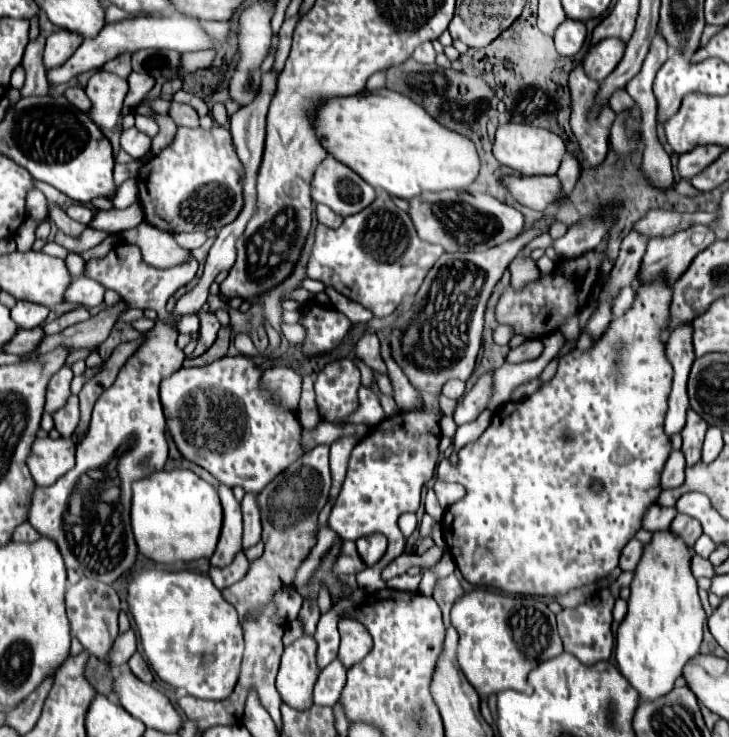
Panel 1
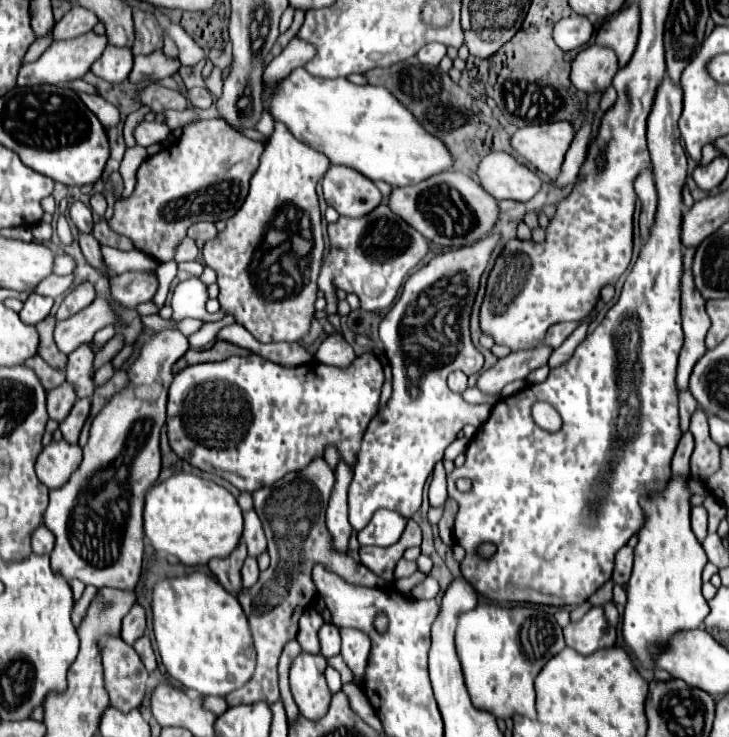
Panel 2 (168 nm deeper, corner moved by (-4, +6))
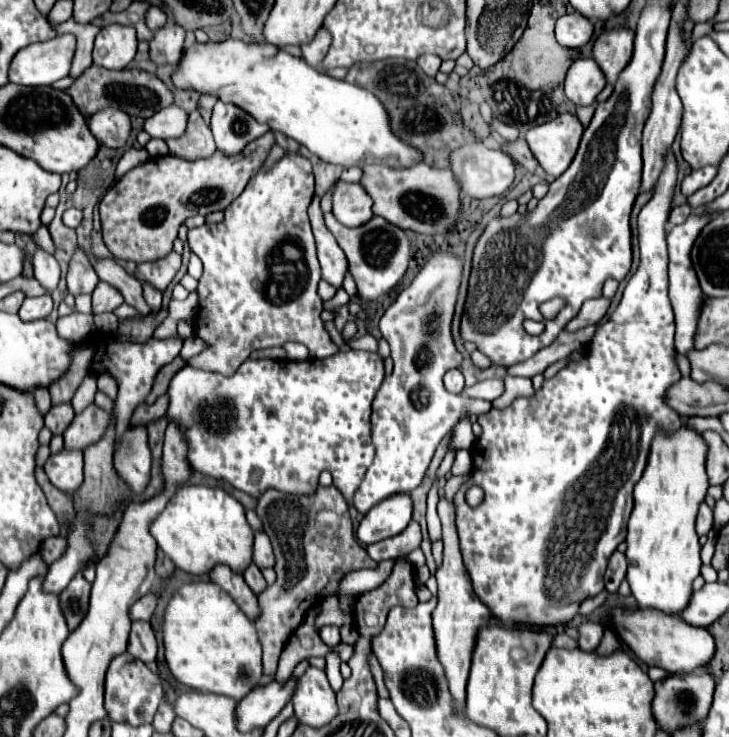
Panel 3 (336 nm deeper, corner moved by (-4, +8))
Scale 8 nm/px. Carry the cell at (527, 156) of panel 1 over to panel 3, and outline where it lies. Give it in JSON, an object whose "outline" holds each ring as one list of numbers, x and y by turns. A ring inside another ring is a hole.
{"outline":[[561,114,555,120,525,132,525,140,541,168,549,176,557,178,569,168,577,152,581,134,583,126,577,116]]}

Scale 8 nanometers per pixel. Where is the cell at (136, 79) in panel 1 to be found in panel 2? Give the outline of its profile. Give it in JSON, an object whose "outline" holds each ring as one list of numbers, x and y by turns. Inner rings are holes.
{"outline":[[157,50,147,56,135,56,135,66,131,70,129,80,133,84,147,84,147,82,157,82,165,76,173,76,179,70,181,62,167,58,163,50]]}

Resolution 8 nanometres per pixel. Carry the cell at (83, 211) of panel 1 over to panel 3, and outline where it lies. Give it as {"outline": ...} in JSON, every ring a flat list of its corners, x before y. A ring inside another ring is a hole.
{"outline":[[69,208,63,214,63,222,69,228,77,228,81,224,81,220,83,220,83,216,81,216,81,210,77,210,77,208]]}

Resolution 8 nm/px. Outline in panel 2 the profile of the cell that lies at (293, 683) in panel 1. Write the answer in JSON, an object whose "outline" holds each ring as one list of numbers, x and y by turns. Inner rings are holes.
{"outline":[[301,652,291,666,289,682,299,712,309,720,321,720,331,702,331,690,325,682,327,662,323,656]]}

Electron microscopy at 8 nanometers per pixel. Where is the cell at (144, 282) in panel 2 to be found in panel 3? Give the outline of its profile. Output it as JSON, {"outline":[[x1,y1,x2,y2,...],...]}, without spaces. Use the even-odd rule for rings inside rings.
{"outline":[[171,252,169,256,157,260,157,262,145,262,145,264,137,264,137,270,135,270,135,278,143,284,151,284,153,288,157,290,165,290,171,280,175,278,177,270,181,266,181,256,177,252]]}

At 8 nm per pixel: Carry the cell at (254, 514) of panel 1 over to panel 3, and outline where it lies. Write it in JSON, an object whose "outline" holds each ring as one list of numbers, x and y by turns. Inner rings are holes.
{"outline":[[257,530,255,532,255,540,253,540,253,562,259,566,259,568,267,568,267,566,273,566,273,550,271,550,271,542,269,538,265,536,265,532]]}

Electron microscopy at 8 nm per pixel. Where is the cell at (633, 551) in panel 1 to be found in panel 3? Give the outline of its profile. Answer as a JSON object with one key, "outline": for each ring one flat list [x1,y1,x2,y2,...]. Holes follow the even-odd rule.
{"outline":[[615,550,613,556,609,558,609,566,607,566,607,572,605,572,605,590,607,592,617,592,619,584,625,580,627,566,629,566,627,556,623,552]]}

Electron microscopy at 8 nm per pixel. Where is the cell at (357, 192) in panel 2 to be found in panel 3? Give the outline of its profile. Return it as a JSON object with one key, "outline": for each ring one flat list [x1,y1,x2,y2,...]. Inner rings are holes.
{"outline":[[335,180,331,184,331,198,333,198,333,214,335,218,349,228,361,226,371,220,371,198,361,184]]}

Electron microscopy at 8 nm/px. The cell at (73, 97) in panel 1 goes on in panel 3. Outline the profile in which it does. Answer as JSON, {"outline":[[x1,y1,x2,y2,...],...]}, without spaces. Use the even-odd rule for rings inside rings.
{"outline":[[103,108,101,112,95,112,87,120,93,136,109,148,121,148,129,140,131,134,131,122,125,112,119,108]]}

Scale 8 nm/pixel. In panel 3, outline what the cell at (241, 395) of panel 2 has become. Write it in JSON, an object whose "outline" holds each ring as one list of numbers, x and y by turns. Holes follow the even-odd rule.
{"outline":[[349,350,349,352,337,352,335,356,317,360,317,358,309,358,305,362,291,362,291,360,245,360,237,372,233,376,225,376,219,372,209,372,209,370,201,370,201,368,193,368,193,366,185,366,181,368,171,384,169,384,169,408,167,408,167,418,169,422,177,424,179,430,183,432,185,440,187,440,187,460,191,464,191,468,195,468,197,472,217,478,217,480,225,480,231,486,235,486,237,490,243,490,245,494,259,498,265,490,275,488,281,492,291,492,291,494,311,494,317,488,317,480,319,474,323,470,329,470,333,474,333,484,337,488,341,488,341,494,345,496,345,500,351,504,355,490,359,488,369,464,373,462,373,444,371,444,371,402,379,390,383,382,383,358,379,354,373,352,365,352,365,350]]}

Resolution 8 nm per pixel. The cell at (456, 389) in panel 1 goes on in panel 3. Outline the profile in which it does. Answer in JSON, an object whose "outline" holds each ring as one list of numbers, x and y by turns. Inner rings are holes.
{"outline":[[449,370,449,372,445,374,445,388,447,388,449,392,459,394,459,392,463,392,463,386,465,386,465,380,463,380,461,370]]}

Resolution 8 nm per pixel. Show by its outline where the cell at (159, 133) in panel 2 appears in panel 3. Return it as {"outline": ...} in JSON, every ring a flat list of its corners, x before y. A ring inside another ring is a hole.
{"outline":[[175,104,157,112,153,118,145,120,143,130,151,136,151,138,161,138,161,140,169,140,169,138,177,138,185,132,187,126,187,112,183,108,177,108]]}

